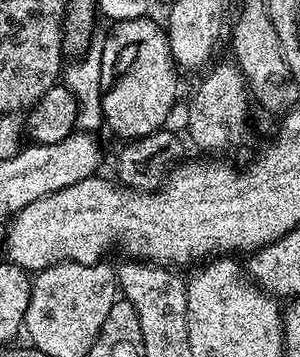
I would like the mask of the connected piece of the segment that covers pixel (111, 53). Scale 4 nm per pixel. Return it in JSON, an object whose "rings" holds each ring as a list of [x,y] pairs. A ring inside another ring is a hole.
{"rings":[[[152,17],[131,19],[115,24],[113,31],[103,40],[101,49],[101,113],[106,127],[113,131],[122,141],[145,138],[161,130],[176,107],[176,94],[180,83],[176,80],[178,68],[172,60],[168,32],[152,20]]]}

